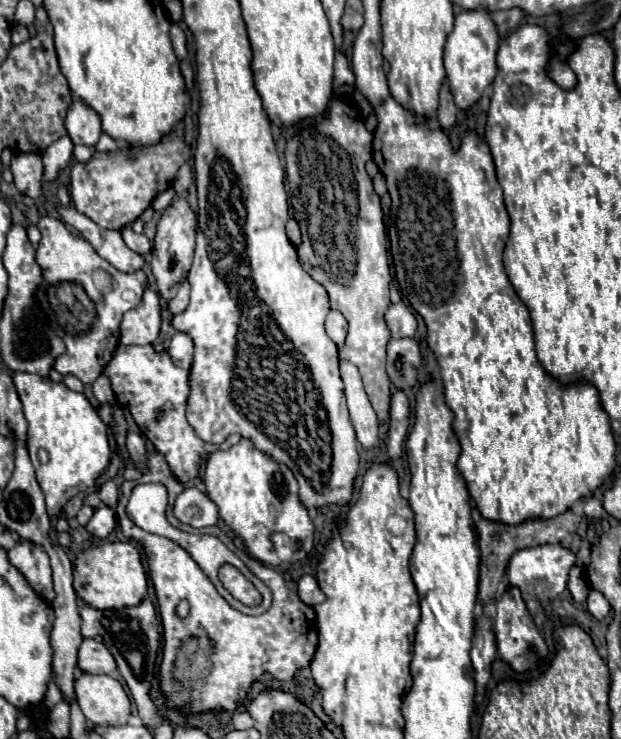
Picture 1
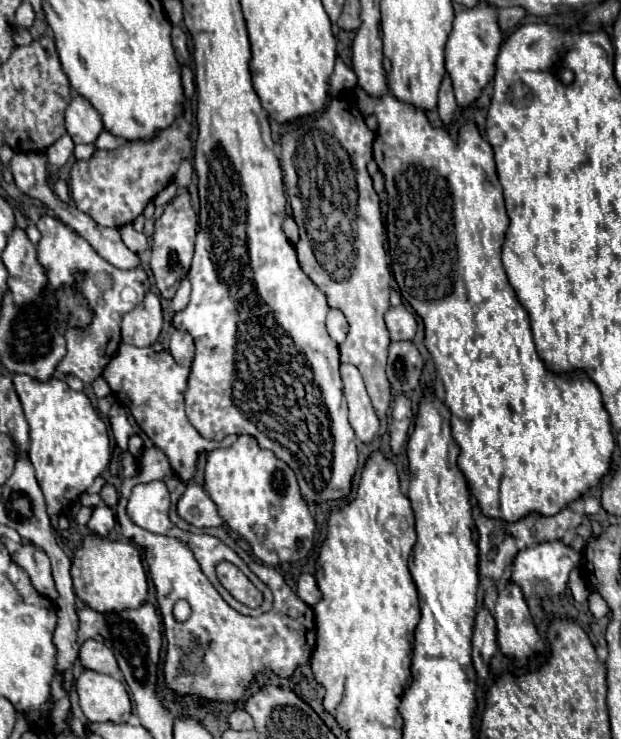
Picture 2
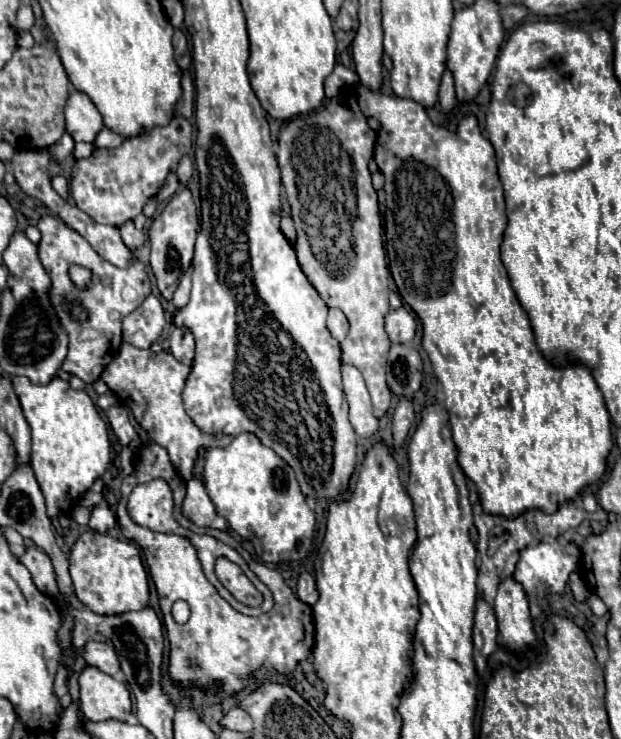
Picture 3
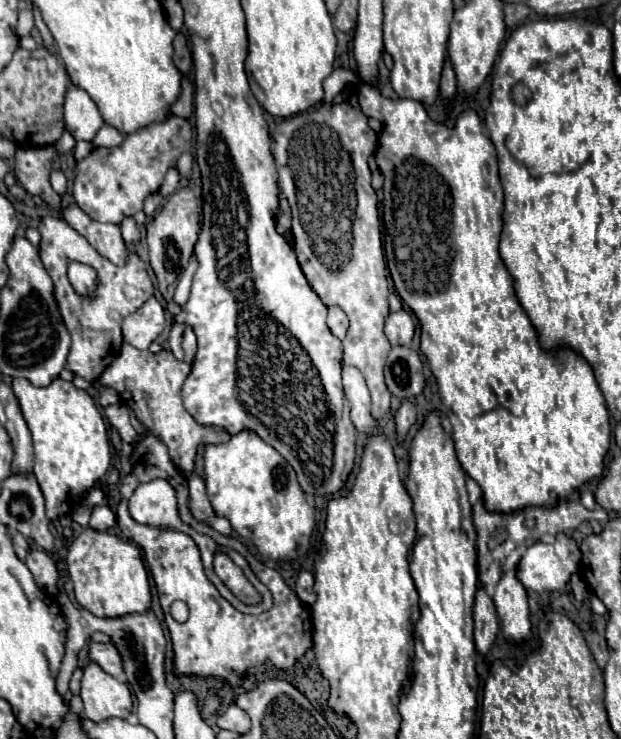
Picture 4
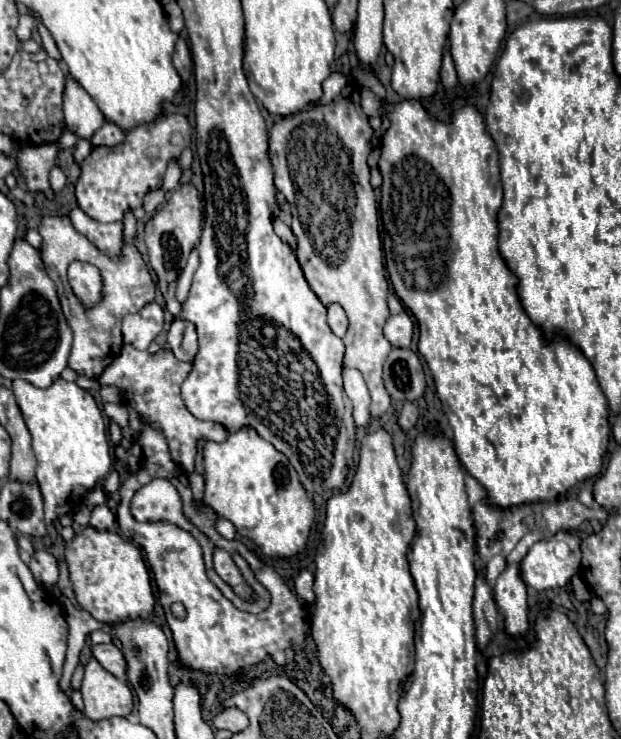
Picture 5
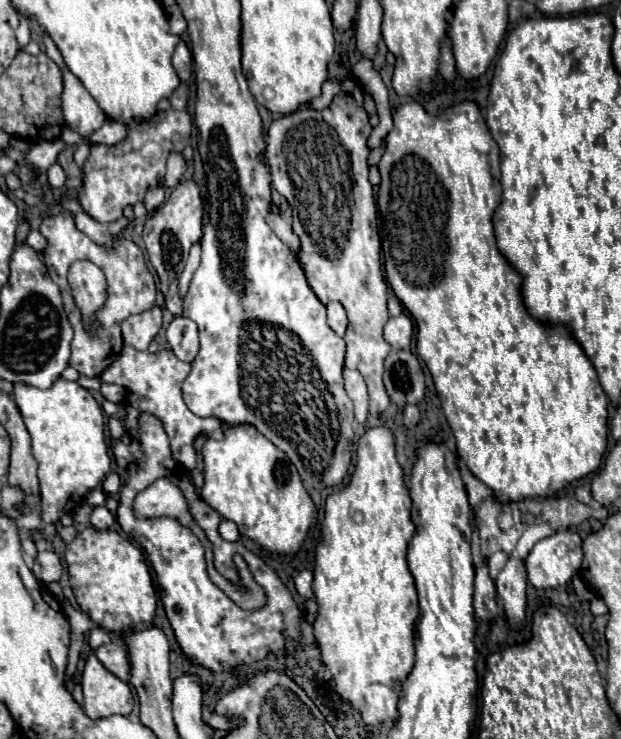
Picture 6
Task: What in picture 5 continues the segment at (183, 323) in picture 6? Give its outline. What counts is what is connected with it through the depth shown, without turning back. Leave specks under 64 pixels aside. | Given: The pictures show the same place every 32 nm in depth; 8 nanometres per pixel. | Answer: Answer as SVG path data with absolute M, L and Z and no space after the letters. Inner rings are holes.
M176 318L168 330L168 344L174 352L174 356L182 362L192 362L198 352L198 338L196 338L196 326L188 320Z

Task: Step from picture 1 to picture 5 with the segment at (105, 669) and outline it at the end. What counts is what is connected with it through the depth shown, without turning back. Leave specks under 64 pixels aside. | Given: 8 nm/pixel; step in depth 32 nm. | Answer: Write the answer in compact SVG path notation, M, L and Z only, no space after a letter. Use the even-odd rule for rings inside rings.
M98 644L92 648L92 654L94 658L110 672L114 674L118 680L126 682L126 660L124 660L124 654L120 652L120 648L116 644Z

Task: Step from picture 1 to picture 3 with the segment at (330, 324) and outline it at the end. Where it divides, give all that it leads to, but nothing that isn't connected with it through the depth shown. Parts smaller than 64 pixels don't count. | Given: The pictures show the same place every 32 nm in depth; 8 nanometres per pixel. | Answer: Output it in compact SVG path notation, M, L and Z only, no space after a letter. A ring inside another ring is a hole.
M330 308L328 312L328 330L336 340L344 340L348 334L348 318L340 308Z

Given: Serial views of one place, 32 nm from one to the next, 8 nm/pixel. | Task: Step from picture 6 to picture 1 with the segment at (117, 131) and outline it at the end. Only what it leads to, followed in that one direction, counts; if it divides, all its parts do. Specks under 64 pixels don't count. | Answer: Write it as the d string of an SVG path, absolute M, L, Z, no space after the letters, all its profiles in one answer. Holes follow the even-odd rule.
M102 134L102 136L100 136L100 140L98 140L98 144L96 144L96 150L102 150L102 152L114 152L114 150L118 150L118 148L120 148L120 144L122 144L122 142L114 140L112 136Z

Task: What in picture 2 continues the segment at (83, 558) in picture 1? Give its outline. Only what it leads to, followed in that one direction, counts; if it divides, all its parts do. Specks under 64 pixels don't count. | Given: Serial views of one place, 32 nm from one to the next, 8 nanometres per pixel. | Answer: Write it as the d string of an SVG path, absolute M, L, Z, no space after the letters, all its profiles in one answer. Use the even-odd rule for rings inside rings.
M96 534L82 538L80 546L74 550L72 568L76 596L96 612L122 612L128 608L140 608L148 598L148 578L142 566L140 552L130 542L110 540Z

